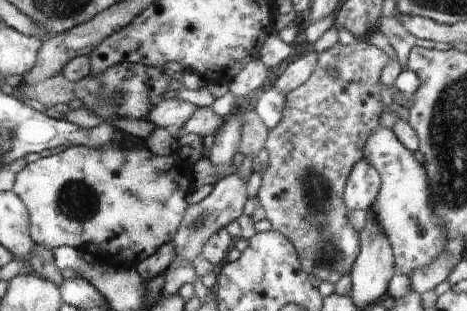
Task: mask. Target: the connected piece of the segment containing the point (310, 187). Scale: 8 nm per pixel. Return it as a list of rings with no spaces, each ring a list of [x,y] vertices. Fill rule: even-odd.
[[[360,39],[344,46],[335,44],[317,54],[317,66],[305,84],[286,95],[283,116],[277,128],[268,130],[264,148],[269,152],[269,164],[262,172],[261,187],[257,200],[271,222],[272,230],[285,236],[297,252],[299,262],[307,275],[314,274],[333,285],[343,275],[350,275],[359,253],[356,228],[347,222],[349,211],[343,202],[344,189],[353,166],[361,161],[367,138],[380,126],[380,115],[390,111],[381,104],[379,88],[381,70],[387,66],[389,57],[377,46]],[[328,70],[336,71],[330,75]]]

